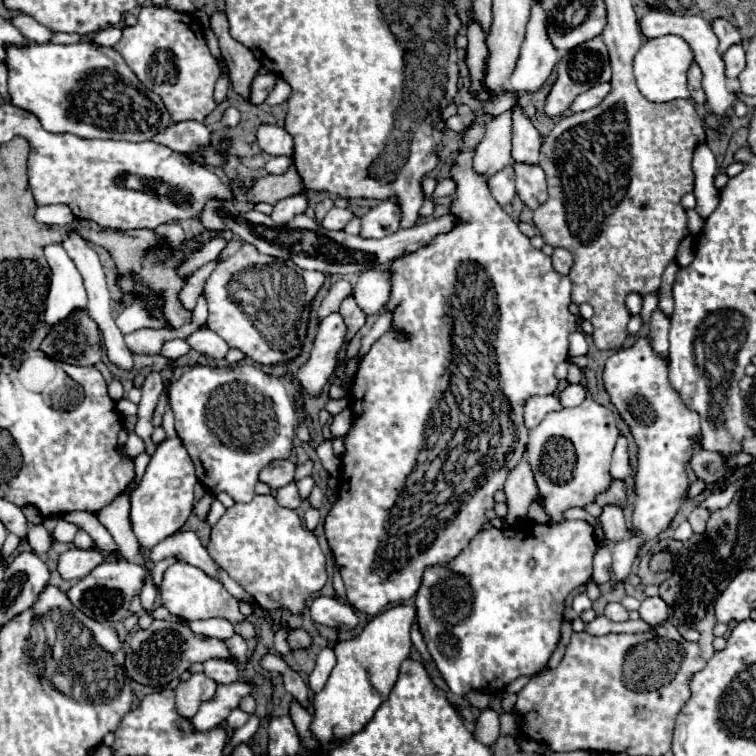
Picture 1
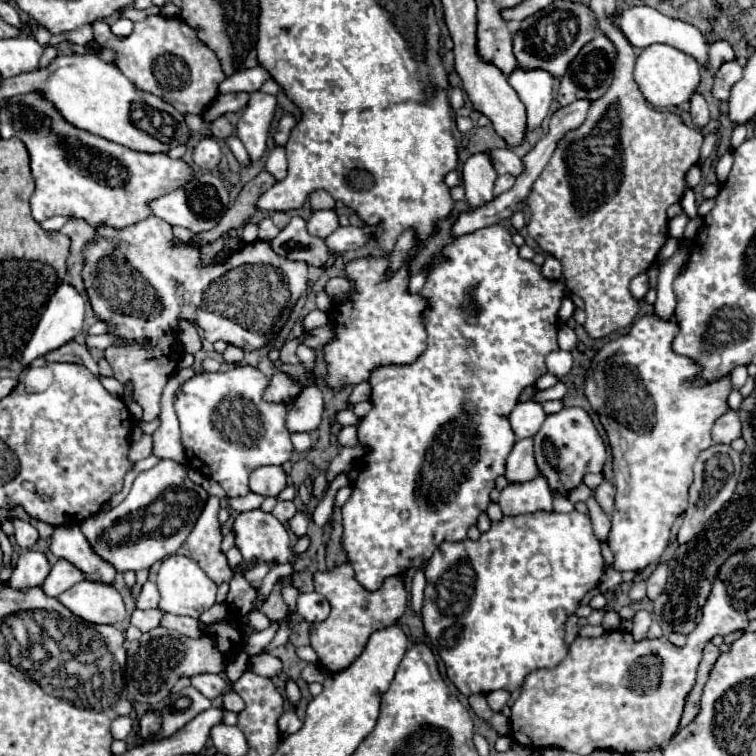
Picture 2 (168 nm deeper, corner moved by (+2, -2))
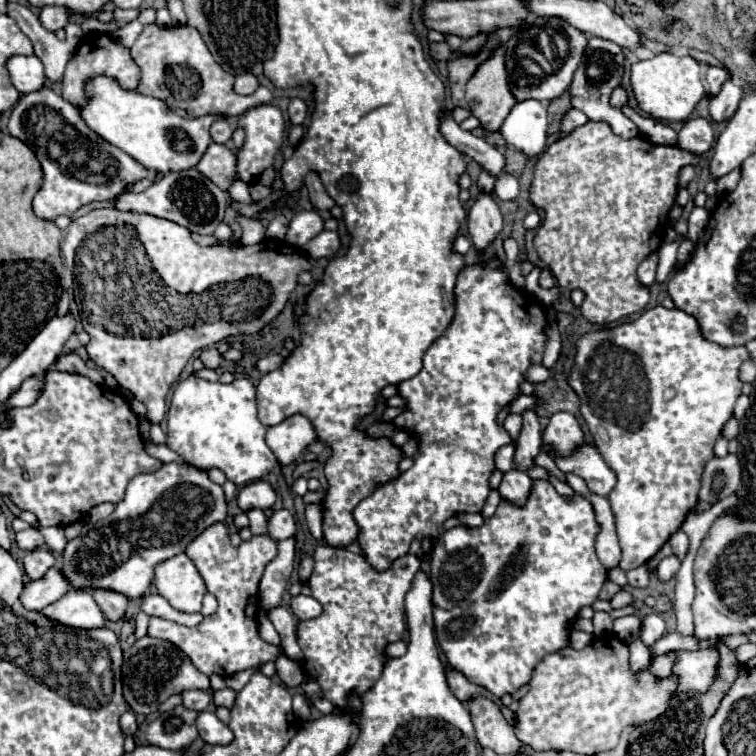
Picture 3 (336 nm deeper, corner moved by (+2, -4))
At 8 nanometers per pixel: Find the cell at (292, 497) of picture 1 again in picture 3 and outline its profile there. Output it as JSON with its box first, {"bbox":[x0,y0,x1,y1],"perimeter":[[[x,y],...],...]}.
{"bbox":[269,508,295,540],"perimeter":[[[281,508],[273,514],[273,518],[269,520],[269,536],[273,540],[285,540],[291,538],[295,534],[295,518],[289,510]]]}

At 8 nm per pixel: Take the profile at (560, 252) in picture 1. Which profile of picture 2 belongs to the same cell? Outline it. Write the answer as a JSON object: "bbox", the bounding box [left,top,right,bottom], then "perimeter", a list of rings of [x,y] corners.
{"bbox":[541,256,561,280],"perimeter":[[[547,256],[547,260],[545,260],[543,266],[541,266],[541,274],[543,274],[545,278],[559,280],[559,278],[561,278],[561,264],[559,264],[559,260],[553,258],[553,256]]]}

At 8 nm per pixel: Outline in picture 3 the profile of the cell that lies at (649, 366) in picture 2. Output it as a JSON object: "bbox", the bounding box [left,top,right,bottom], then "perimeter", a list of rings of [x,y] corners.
{"bbox":[569,306,747,572],"perimeter":[[[663,306],[645,310],[635,322],[589,332],[579,338],[569,384],[581,400],[581,414],[593,432],[599,454],[617,476],[609,504],[623,552],[621,570],[627,572],[647,564],[669,536],[679,530],[687,512],[695,506],[699,472],[703,472],[703,464],[713,456],[713,444],[733,414],[743,386],[737,374],[741,362],[747,358],[745,346],[719,348],[719,344],[699,336],[699,324],[693,316]]]}

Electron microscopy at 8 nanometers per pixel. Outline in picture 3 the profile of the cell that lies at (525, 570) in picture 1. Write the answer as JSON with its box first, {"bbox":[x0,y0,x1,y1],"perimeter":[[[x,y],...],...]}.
{"bbox":[431,480,607,698],"perimeter":[[[535,480],[533,488],[531,488],[531,496],[527,500],[527,504],[523,508],[513,506],[505,500],[501,500],[501,504],[497,506],[497,512],[491,518],[485,518],[485,524],[479,528],[451,528],[445,530],[439,540],[435,540],[433,544],[433,552],[431,552],[431,584],[433,584],[433,618],[435,618],[435,638],[443,650],[443,654],[447,656],[447,662],[453,670],[461,672],[469,682],[479,684],[483,688],[487,688],[491,694],[495,694],[497,698],[501,698],[503,694],[513,694],[515,690],[519,690],[521,686],[525,686],[531,680],[531,672],[533,668],[547,656],[553,652],[559,652],[563,646],[569,644],[569,626],[571,620],[577,616],[577,612],[583,606],[591,606],[597,600],[597,594],[607,578],[607,570],[605,566],[599,562],[597,554],[595,554],[595,536],[599,532],[599,526],[595,522],[595,514],[591,504],[581,498],[575,496],[571,502],[567,502],[563,496],[559,496],[553,488],[551,482],[547,480]]]}

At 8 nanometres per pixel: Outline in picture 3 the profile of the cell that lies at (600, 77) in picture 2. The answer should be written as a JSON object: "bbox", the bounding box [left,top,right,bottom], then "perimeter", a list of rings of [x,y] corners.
{"bbox":[569,36,639,138],"perimeter":[[[591,36],[589,44],[585,48],[585,54],[581,58],[581,64],[575,70],[573,82],[569,86],[569,94],[571,94],[573,108],[585,112],[591,120],[603,120],[603,122],[611,124],[611,130],[615,134],[619,134],[623,138],[631,138],[631,136],[635,136],[635,132],[639,132],[639,128],[623,112],[609,106],[609,96],[611,96],[613,88],[621,82],[621,76],[623,76],[623,50],[619,48],[619,44]]]}

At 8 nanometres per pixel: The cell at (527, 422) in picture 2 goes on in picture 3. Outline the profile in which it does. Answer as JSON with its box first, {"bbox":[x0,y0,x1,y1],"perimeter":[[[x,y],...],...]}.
{"bbox":[505,414,523,440],"perimeter":[[[509,414],[507,418],[505,418],[505,428],[507,428],[507,432],[509,432],[509,436],[515,440],[517,436],[519,436],[519,432],[521,432],[521,424],[523,424],[523,416],[521,414]]]}

